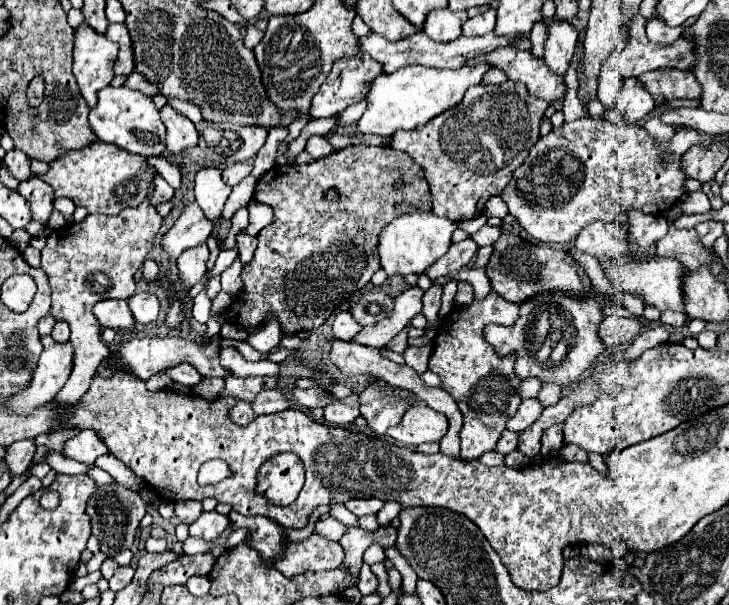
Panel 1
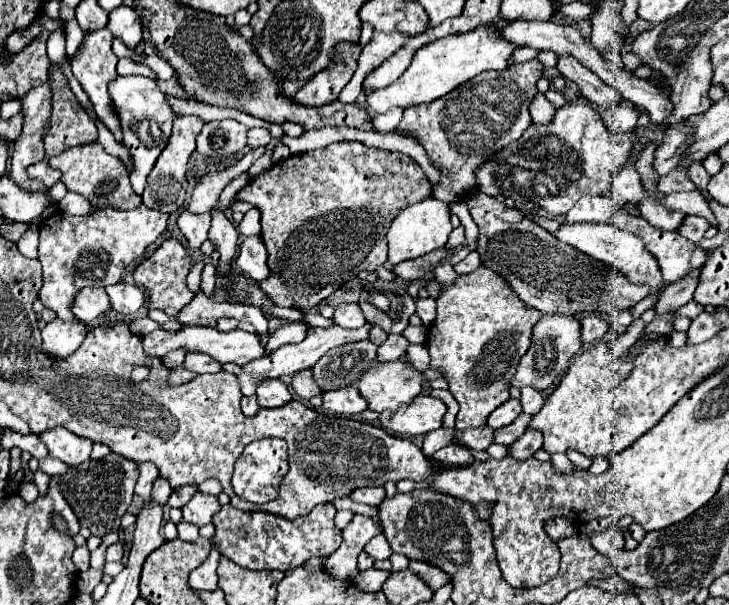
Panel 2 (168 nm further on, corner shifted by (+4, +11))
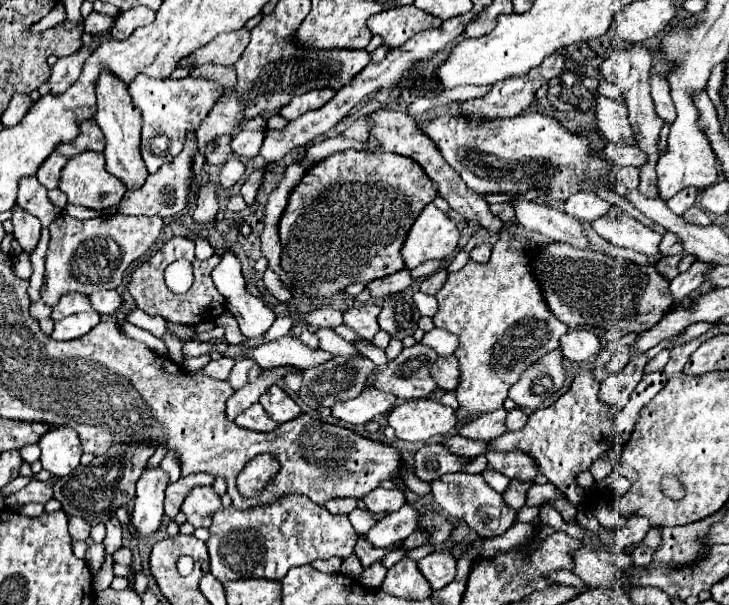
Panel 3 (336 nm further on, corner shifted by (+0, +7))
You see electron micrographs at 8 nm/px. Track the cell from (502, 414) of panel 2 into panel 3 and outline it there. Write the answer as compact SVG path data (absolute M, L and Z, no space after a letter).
M504 408L482 414L476 420L466 422L458 430L458 434L468 438L468 440L494 440L496 436L504 434L504 416L506 416Z

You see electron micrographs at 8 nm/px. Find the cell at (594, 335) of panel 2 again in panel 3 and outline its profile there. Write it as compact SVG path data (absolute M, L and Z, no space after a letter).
M576 328L576 330L568 330L560 338L560 350L562 350L562 356L566 360L586 362L586 360L592 360L598 354L600 340L590 330Z

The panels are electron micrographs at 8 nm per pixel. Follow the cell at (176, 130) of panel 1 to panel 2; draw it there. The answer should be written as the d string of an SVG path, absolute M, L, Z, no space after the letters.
M178 116L174 120L174 128L172 128L172 134L168 138L168 144L166 148L162 150L160 158L156 160L154 164L154 170L152 174L148 176L148 182L146 182L146 188L142 192L142 202L148 206L148 208L156 208L160 212L174 212L176 208L180 208L184 204L184 198L186 198L186 188L188 188L188 182L186 182L186 168L188 168L188 158L190 154L196 150L196 136L200 132L200 128L204 126L204 122L196 116Z

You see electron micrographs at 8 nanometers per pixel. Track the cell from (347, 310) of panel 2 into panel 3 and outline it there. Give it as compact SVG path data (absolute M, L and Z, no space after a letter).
M374 302L356 304L344 314L344 324L354 328L354 332L360 338L372 340L374 334L380 330L378 314L380 314L380 304L374 304Z

